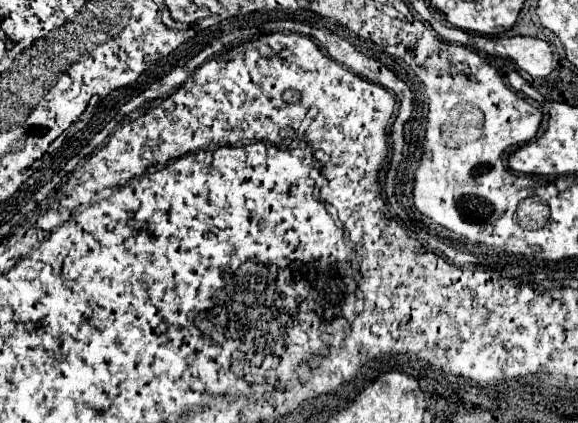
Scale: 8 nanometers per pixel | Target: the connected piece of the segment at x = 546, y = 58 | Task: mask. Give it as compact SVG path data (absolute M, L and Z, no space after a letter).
M502 36L500 42L506 47L508 57L534 79L542 79L554 69L552 49L546 41L529 36Z

